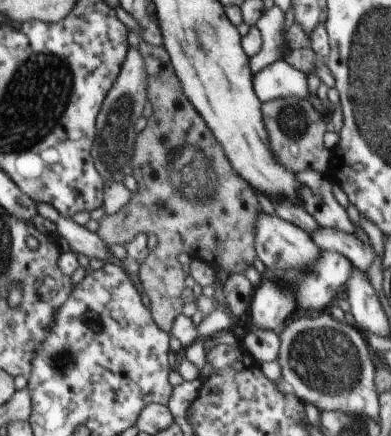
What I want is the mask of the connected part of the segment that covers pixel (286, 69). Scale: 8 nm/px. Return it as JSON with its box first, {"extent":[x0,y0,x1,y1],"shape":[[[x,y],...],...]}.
{"extent":[253,60,308,102],"shape":[[[276,60],[253,75],[253,88],[261,102],[278,98],[308,98],[307,75],[286,60]]]}

